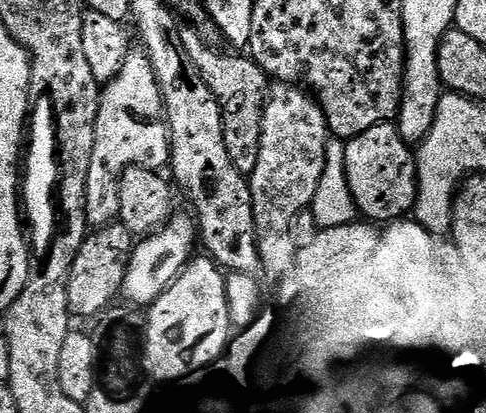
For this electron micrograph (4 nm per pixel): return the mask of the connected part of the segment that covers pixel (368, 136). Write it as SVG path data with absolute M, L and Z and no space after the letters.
M396 124L376 125L363 131L363 135L348 138L345 141L345 174L354 206L362 218L373 223L392 223L414 212L417 159L410 142L404 141Z

